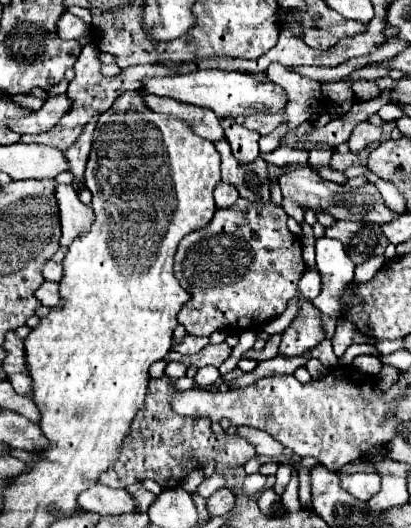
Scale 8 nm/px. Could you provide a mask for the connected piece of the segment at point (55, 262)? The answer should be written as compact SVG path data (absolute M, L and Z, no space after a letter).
M61 246L61 248L53 254L53 258L45 264L45 268L43 268L43 278L45 278L45 280L49 280L49 282L59 282L59 280L63 278L61 260L63 260L65 252L67 252L67 248L65 248L65 246Z

